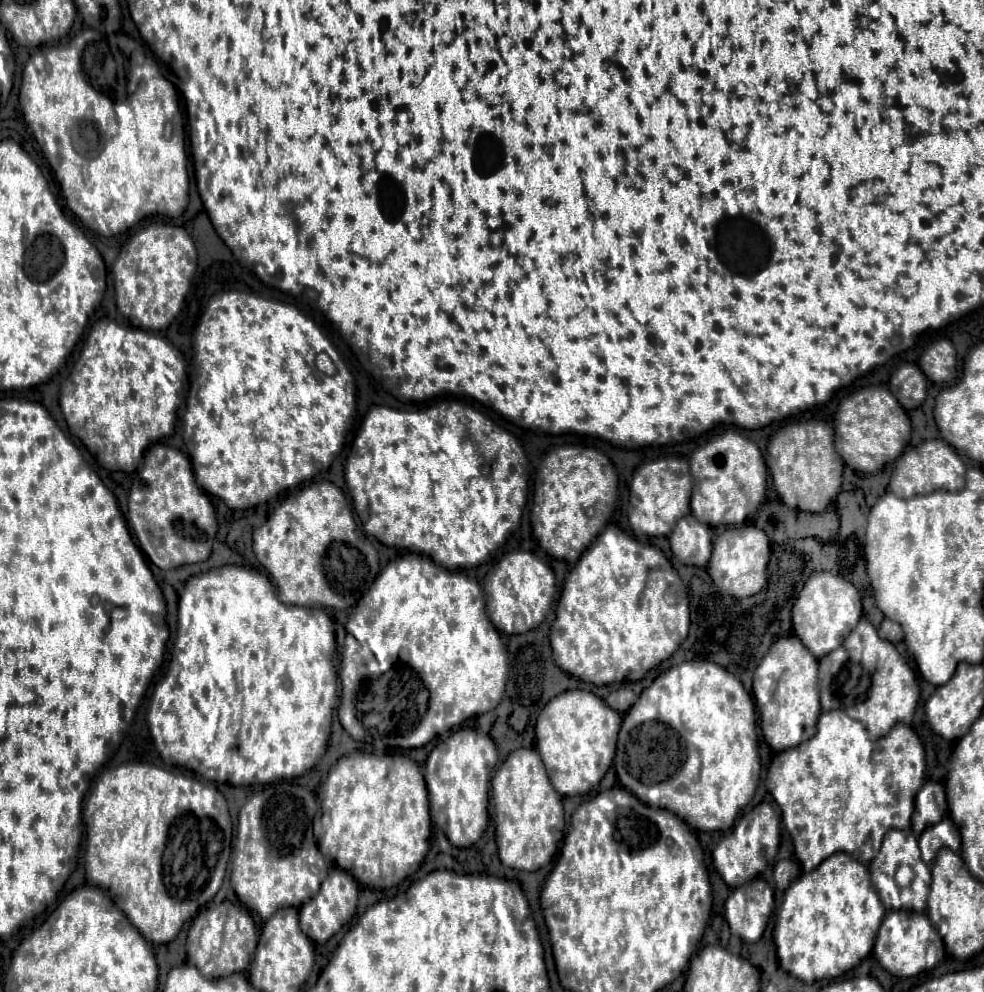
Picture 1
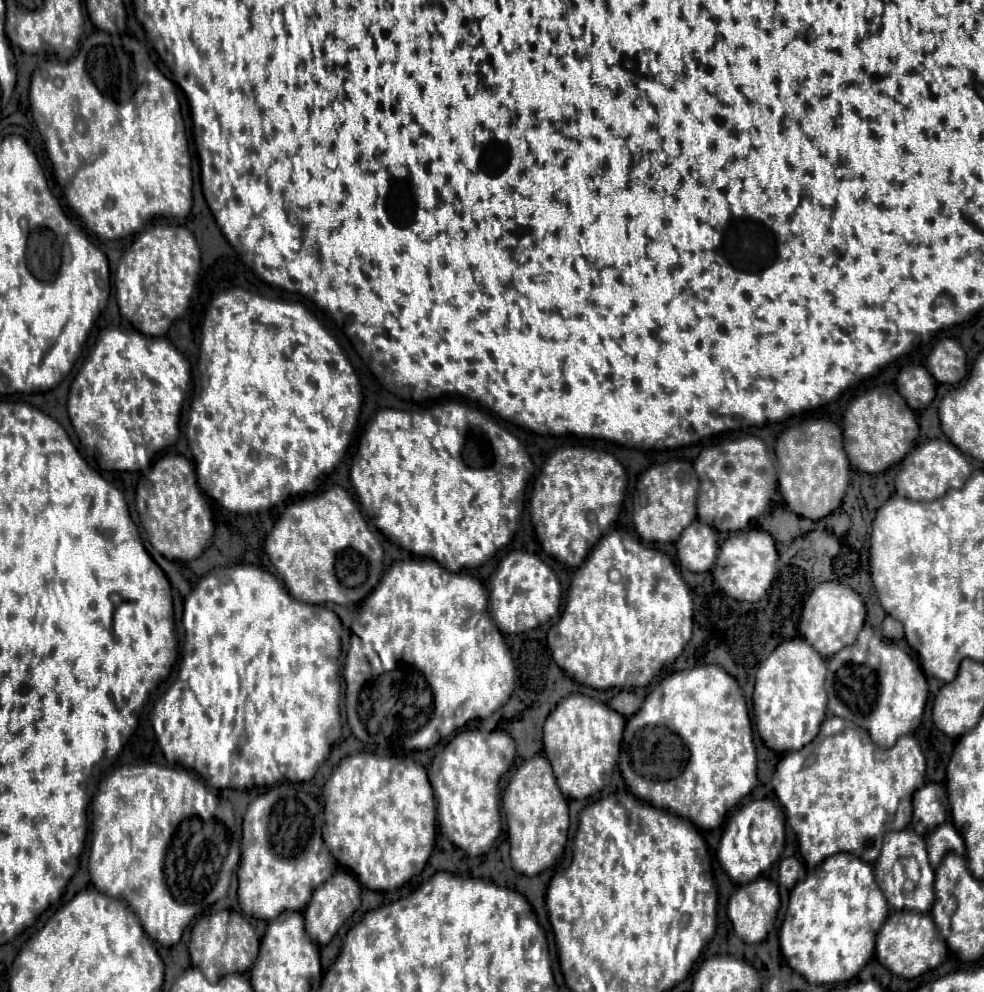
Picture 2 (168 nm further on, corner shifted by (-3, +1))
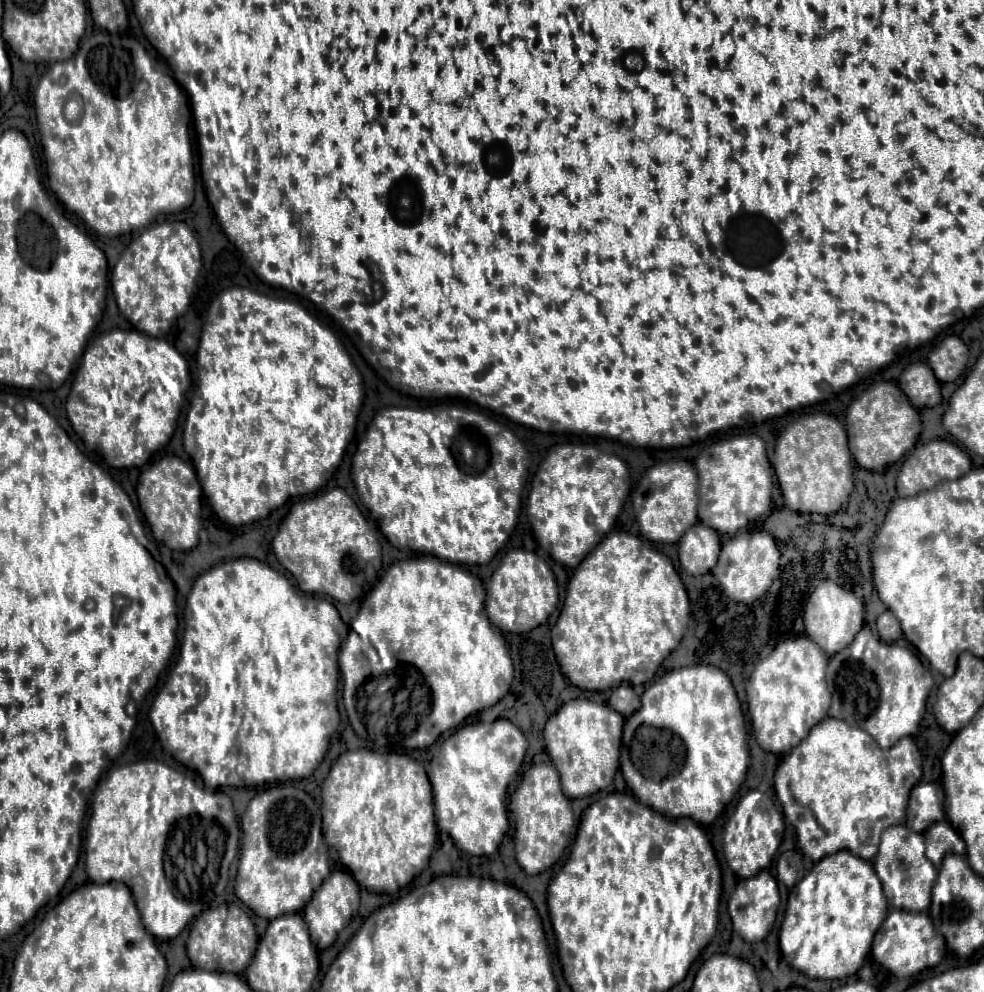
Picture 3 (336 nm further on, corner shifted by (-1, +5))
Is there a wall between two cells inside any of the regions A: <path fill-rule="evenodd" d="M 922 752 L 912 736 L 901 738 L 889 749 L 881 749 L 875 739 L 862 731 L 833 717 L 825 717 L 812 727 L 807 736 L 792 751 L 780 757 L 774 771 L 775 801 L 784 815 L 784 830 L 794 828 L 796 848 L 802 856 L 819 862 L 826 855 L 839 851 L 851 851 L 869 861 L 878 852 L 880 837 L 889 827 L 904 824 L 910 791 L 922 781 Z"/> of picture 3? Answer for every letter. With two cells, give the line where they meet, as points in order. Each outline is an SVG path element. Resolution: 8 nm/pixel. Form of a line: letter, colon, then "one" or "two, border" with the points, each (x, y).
A: one

